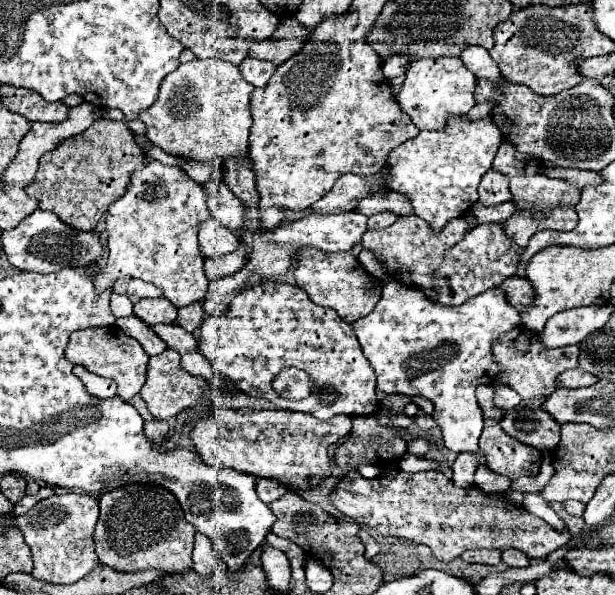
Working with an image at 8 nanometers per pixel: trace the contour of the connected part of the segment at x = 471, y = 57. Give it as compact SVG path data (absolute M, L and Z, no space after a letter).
M467 46L461 54L463 62L467 64L467 68L477 76L477 78L485 78L485 80L497 80L501 74L499 74L499 68L497 64L493 62L493 58L489 56L487 50L483 50L481 46Z

